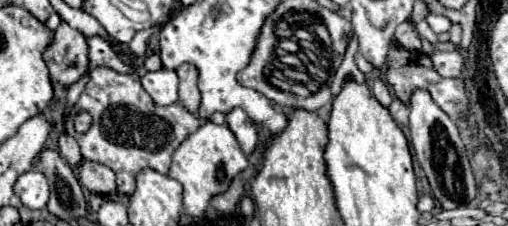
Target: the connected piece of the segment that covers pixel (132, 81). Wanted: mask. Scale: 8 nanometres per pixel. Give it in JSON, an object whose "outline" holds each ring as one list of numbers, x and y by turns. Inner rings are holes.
{"outline":[[96,67,90,71,86,89,82,91,72,113,68,115,64,127,66,127,66,133,78,141,84,159,96,161,114,169,118,195,108,195,106,199,126,203,128,195,134,191,136,173,150,167,166,175,168,165,172,161,172,153,176,151,176,145,180,145,184,137,194,133,200,127,200,121,196,119,196,115,188,113,188,109,184,109,184,105,180,103,158,107,140,85,140,77,136,73,120,75,110,67],[78,111,86,111,92,115,92,125,86,133,76,133,74,129,74,117],[136,113,142,115,140,125,132,123],[138,129,140,129,140,135,138,135]]}

